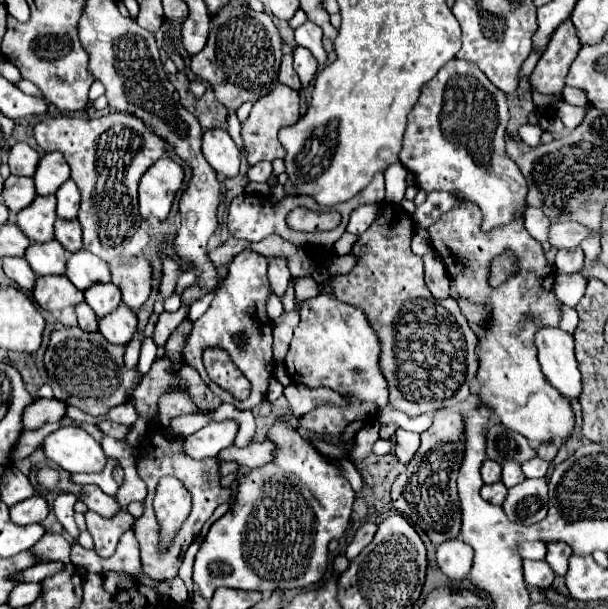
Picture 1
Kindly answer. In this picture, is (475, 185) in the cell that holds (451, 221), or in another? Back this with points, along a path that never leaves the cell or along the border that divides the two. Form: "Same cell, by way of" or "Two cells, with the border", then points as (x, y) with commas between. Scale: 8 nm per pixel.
Two cells, with the border (463, 201), (474, 203), (480, 208), (480, 228), (482, 232), (490, 233), (499, 227), (510, 225), (515, 219), (522, 217)

